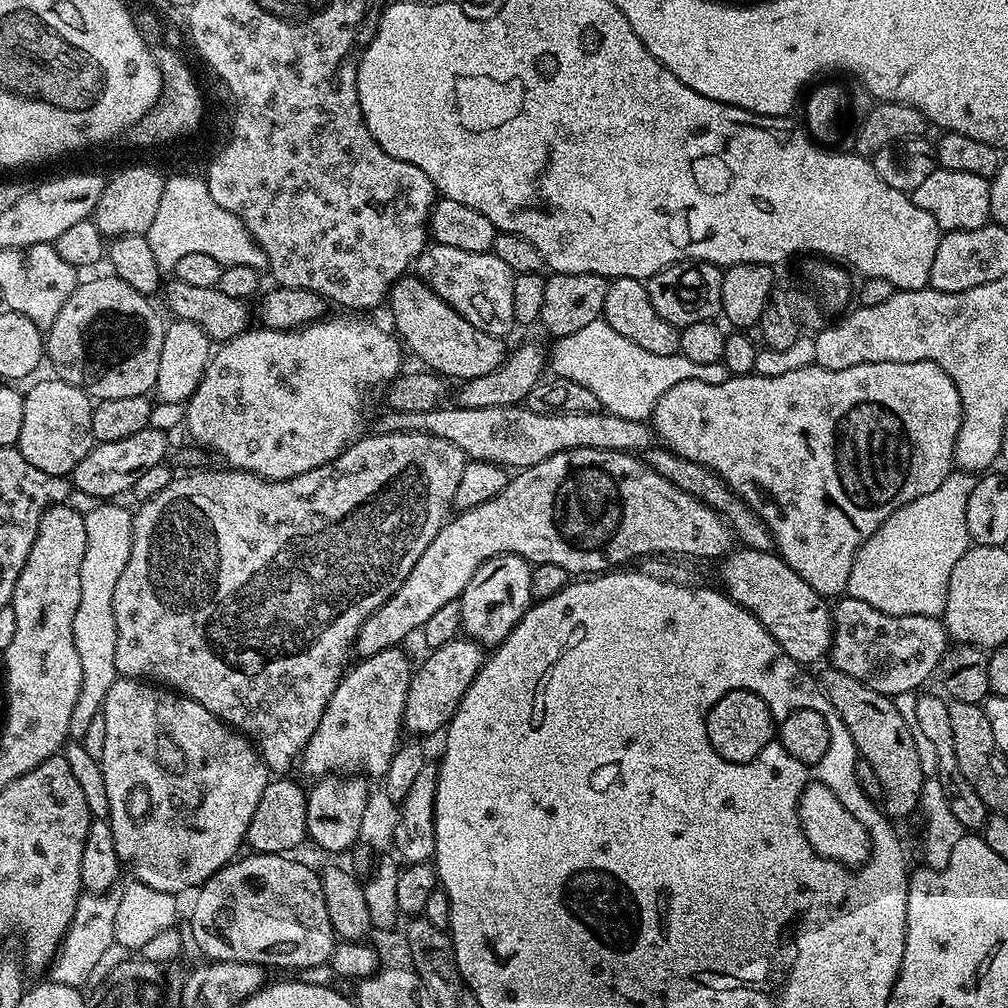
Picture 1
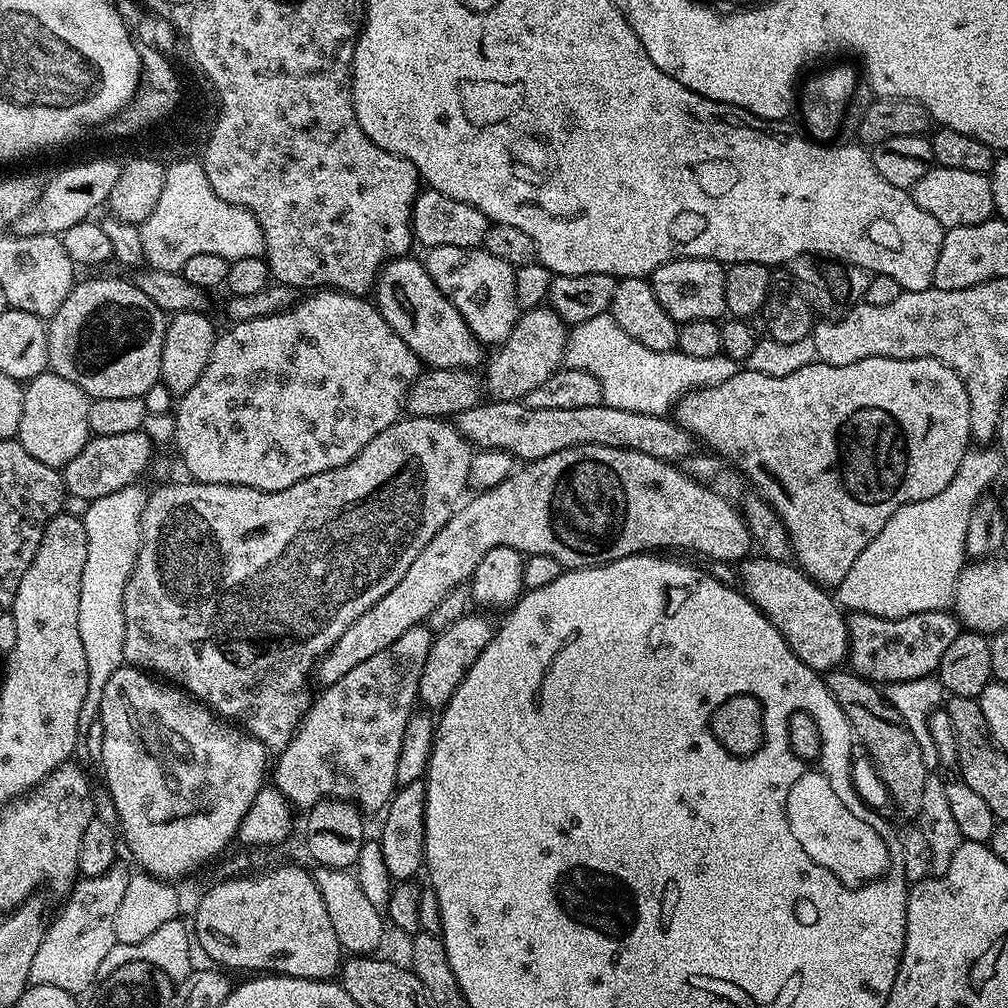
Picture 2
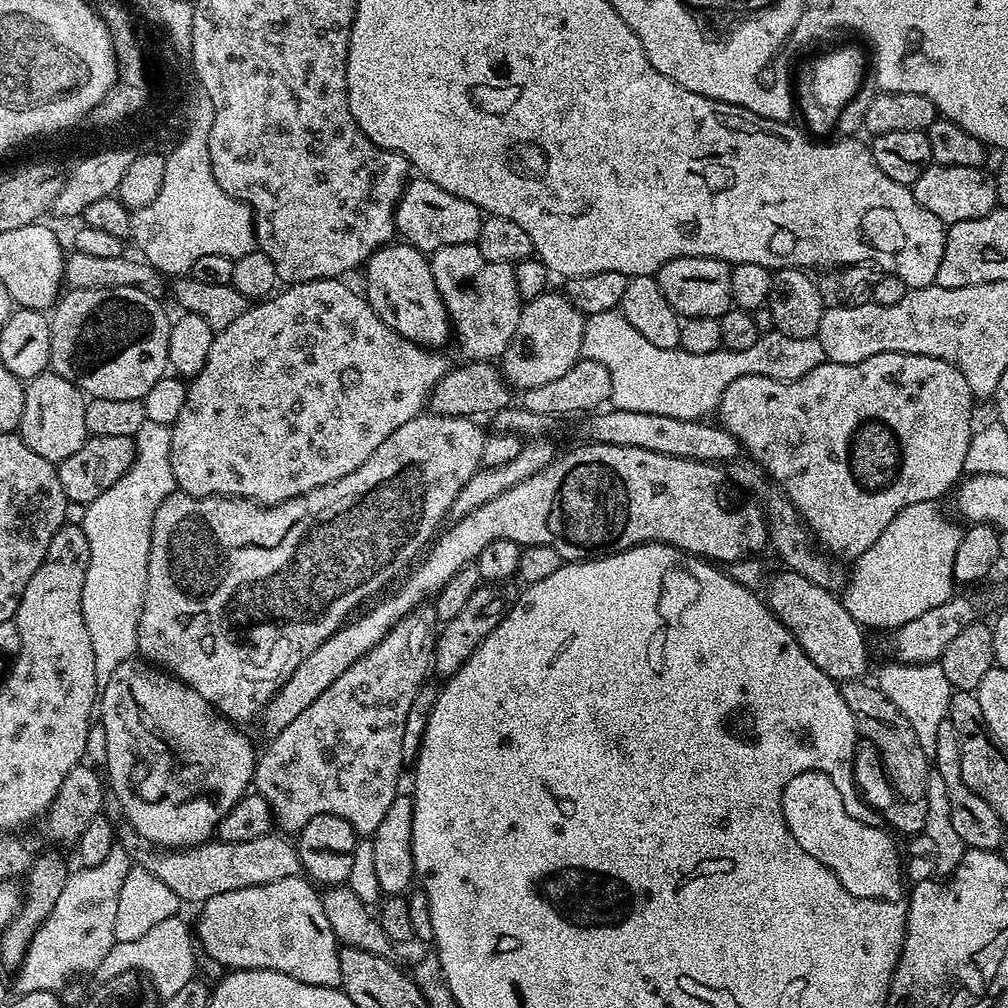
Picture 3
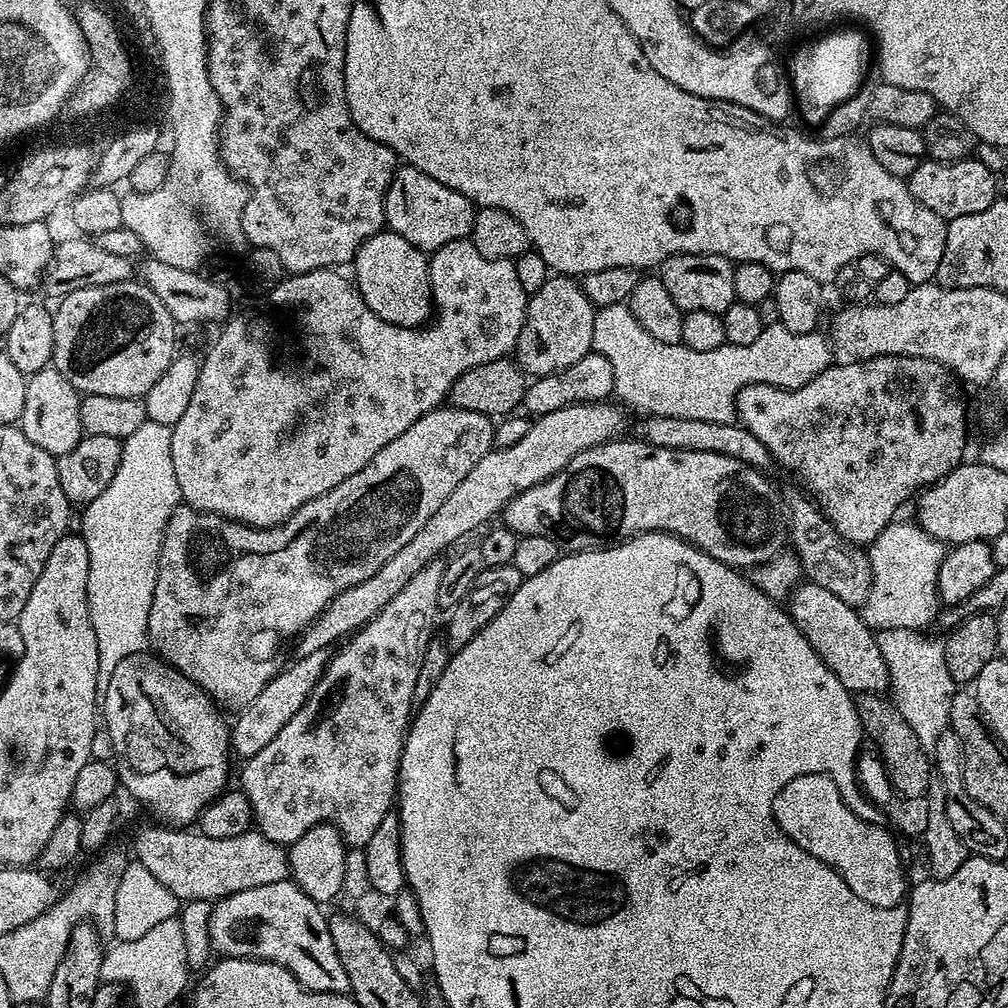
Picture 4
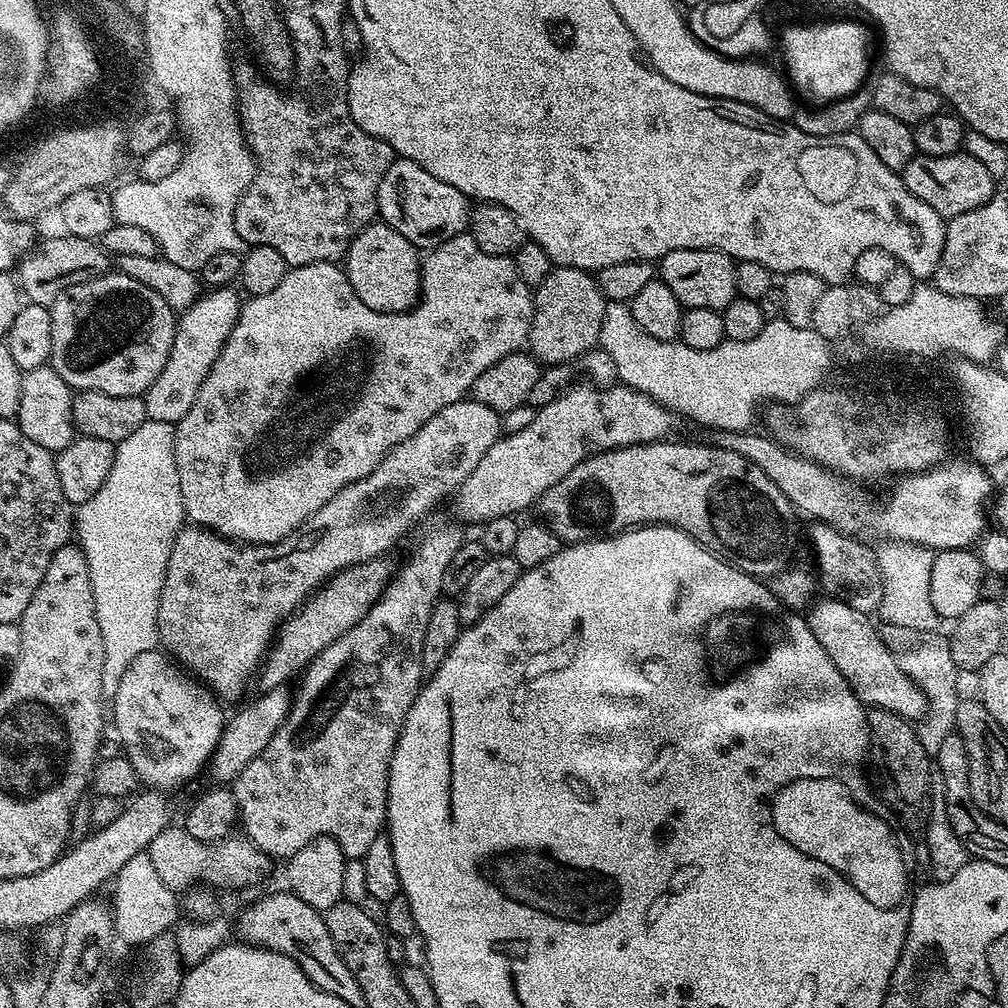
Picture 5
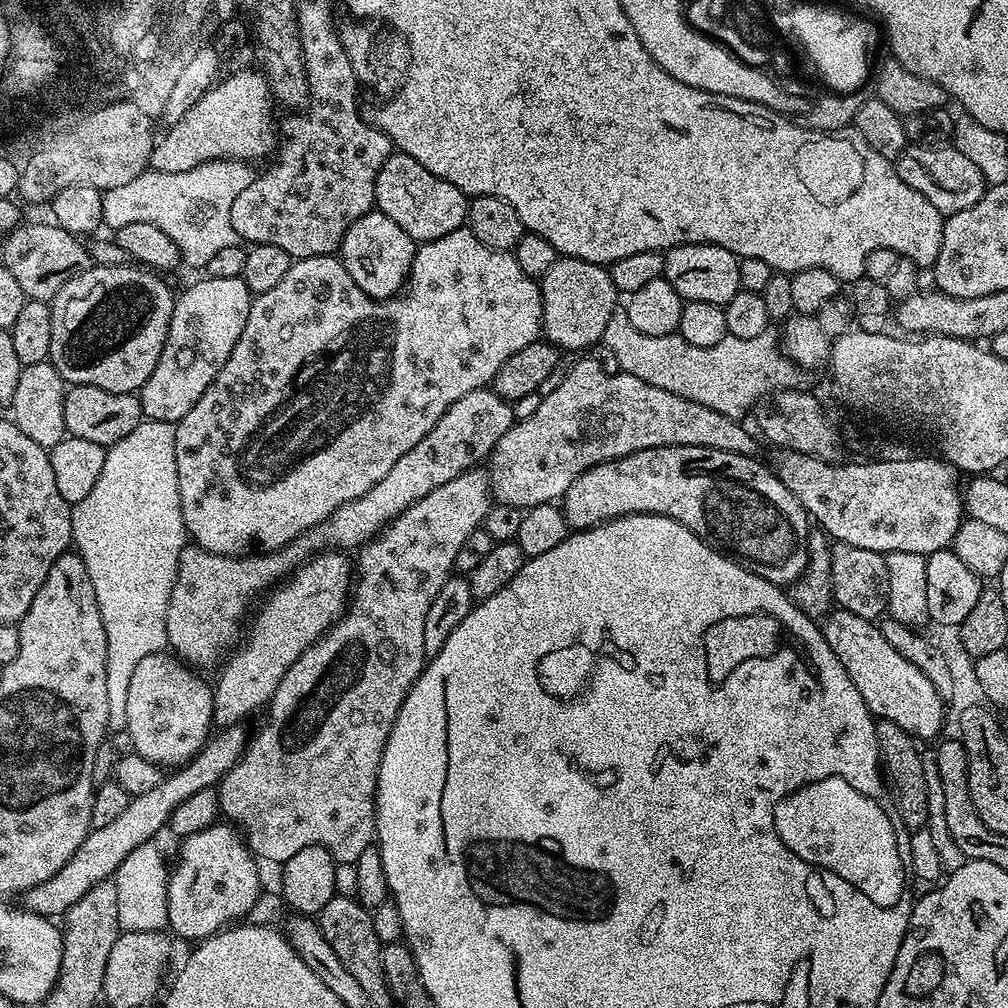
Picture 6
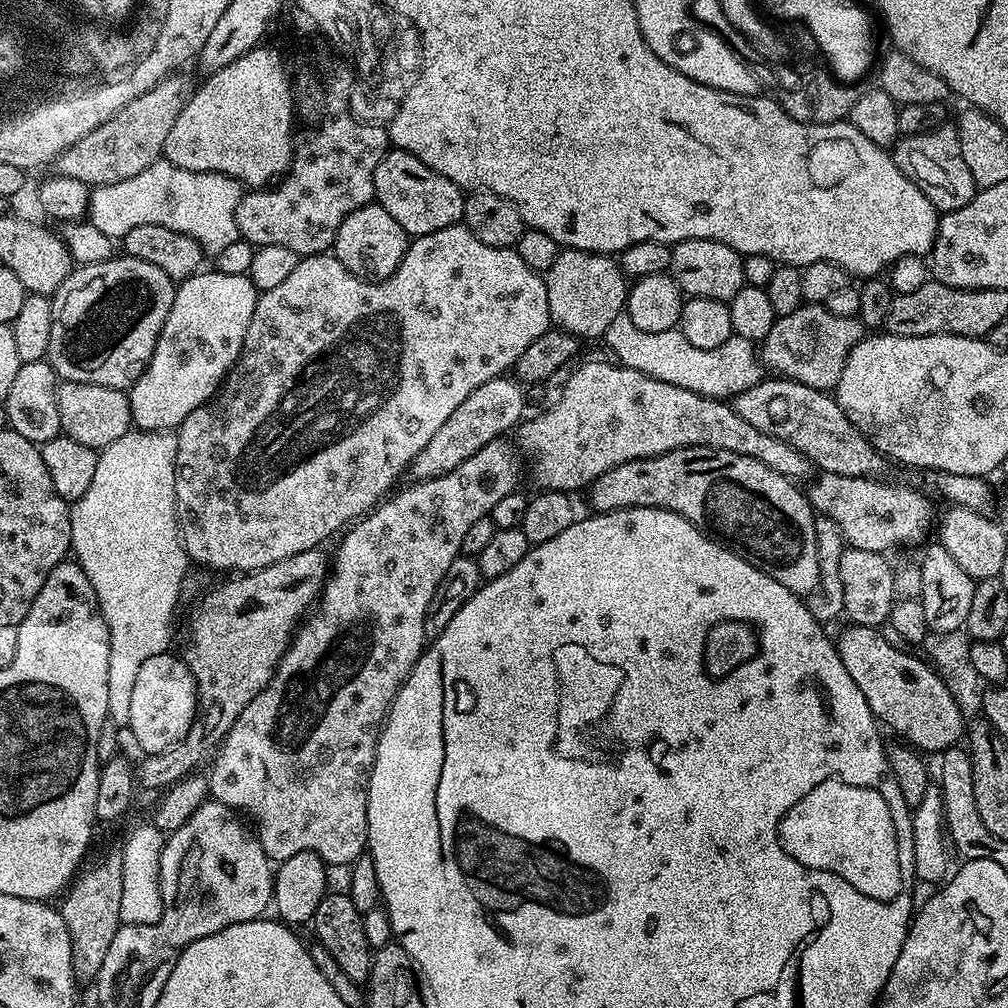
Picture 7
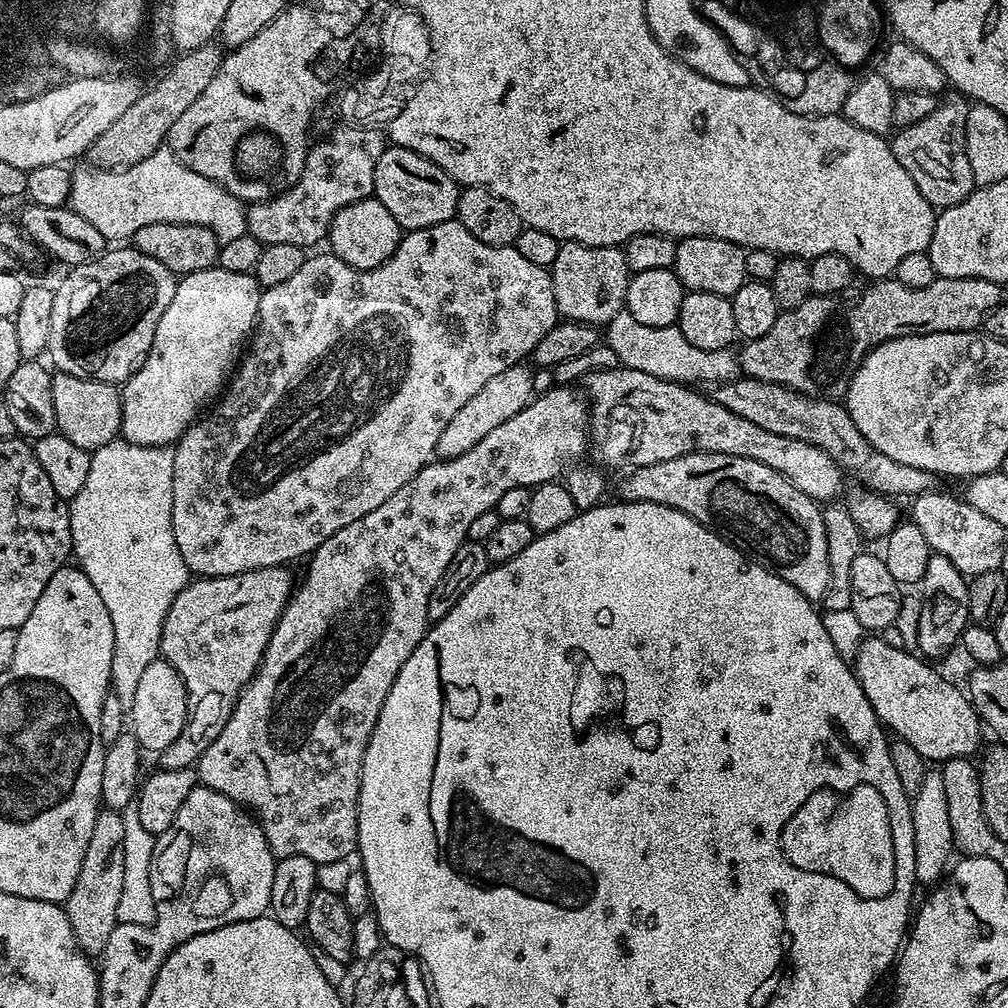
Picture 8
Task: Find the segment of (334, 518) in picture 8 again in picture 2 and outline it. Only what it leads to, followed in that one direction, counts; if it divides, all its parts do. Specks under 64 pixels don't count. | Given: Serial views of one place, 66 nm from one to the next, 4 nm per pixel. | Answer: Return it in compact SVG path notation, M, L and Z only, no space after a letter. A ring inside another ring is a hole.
M438 246L429 249L426 255L428 256L424 258L424 265L434 278L435 285L446 294L446 298L450 298L458 314L463 315L481 344L485 346L503 344L516 325L518 315L514 294L516 269L502 262L502 258L485 252L483 247ZM346 293L346 300L352 302L352 316L336 318L336 326L330 332L322 330L316 338L316 300L310 294L305 295L306 320L272 320L269 316L251 318L249 321L238 321L231 325L229 332L221 331L216 337L216 344L210 354L206 368L194 386L187 390L184 396L179 397L174 408L176 429L172 431L171 439L176 440L176 448L180 451L180 460L189 472L191 479L197 484L237 484L250 486L254 490L263 492L277 492L294 486L302 478L310 478L314 474L322 474L326 470L334 470L338 466L346 466L355 456L364 449L369 442L378 436L382 430L392 425L401 417L404 400L408 396L409 388L422 371L422 365L417 356L409 349L398 334L394 334L389 324L375 308L375 305L365 297ZM316 342L316 356L308 356L308 348L312 350Z

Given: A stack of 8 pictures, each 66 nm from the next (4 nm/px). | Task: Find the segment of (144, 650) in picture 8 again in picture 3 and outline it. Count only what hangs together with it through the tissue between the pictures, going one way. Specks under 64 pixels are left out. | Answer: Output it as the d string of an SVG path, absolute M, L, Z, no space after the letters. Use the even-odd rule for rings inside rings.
M145 420L134 439L136 460L106 494L98 494L94 502L87 504L86 522L82 526L86 542L90 542L90 566L82 586L82 618L86 618L90 647L94 650L94 674L100 686L122 662L137 655L136 635L144 605L154 514L168 495L177 491L170 466L171 427Z

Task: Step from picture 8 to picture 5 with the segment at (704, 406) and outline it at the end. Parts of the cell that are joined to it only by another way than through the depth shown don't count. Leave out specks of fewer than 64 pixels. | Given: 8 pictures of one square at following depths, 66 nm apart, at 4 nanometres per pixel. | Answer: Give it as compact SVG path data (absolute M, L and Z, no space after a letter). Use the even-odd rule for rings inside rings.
M591 382L573 383L564 389L559 396L546 406L536 409L534 422L518 434L504 434L490 450L474 470L470 470L470 478L466 478L454 493L456 500L456 512L468 524L483 525L490 518L502 518L503 516L516 516L523 508L528 508L537 503L540 495L550 486L562 482L578 462L590 458L599 452L609 452L615 448L625 448L631 444L654 444L658 440L667 440L678 423L675 412L671 412L666 406L662 406L654 398L642 394L638 390L628 388L622 383L615 383L611 388L597 388Z

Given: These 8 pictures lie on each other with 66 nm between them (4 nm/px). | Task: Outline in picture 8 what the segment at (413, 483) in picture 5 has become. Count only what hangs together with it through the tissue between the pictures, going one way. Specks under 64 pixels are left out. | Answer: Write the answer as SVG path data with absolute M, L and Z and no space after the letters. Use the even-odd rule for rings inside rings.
M521 362L490 378L490 382L486 382L486 386L482 386L482 390L478 390L478 394L474 394L474 398L470 398L470 402L466 402L466 406L462 406L454 418L450 418L446 430L442 430L442 438L438 438L435 455L442 460L458 458L458 454L466 454L470 446L482 442L490 430L502 426L506 418L514 418L514 414L521 412L534 399L532 373L533 369L527 363Z

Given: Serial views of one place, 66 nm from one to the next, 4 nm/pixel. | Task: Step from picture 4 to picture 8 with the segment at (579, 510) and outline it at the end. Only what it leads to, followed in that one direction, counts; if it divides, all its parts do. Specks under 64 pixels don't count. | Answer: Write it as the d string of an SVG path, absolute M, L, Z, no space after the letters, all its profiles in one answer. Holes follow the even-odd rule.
M691 452L666 462L654 462L654 466L633 468L620 484L624 500L654 502L670 506L690 518L694 518L710 531L718 533L726 543L735 546L749 560L758 562L778 578L790 582L807 600L823 601L830 582L830 558L826 554L826 526L822 522L821 505L811 500L798 486L786 482L778 470L754 462L754 458L738 458L734 454Z

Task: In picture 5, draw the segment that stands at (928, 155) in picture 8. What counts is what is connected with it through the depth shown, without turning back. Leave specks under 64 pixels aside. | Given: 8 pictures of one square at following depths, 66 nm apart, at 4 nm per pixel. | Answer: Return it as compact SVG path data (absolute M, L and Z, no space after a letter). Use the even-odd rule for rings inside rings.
M964 150L942 158L917 154L902 169L902 175L906 190L910 190L914 198L922 198L926 206L931 206L939 216L945 218L966 214L966 210L978 210L978 206L990 202L990 198L998 192L998 180L977 158L969 156Z

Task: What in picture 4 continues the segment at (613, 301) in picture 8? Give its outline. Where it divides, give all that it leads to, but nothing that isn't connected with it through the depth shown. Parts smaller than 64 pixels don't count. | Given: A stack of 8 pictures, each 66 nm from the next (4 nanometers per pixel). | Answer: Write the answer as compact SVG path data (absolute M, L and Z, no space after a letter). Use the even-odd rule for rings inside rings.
M549 275L542 290L529 295L526 318L514 349L516 363L532 378L574 366L578 358L592 351L596 310L596 305L586 298L583 283L579 279Z

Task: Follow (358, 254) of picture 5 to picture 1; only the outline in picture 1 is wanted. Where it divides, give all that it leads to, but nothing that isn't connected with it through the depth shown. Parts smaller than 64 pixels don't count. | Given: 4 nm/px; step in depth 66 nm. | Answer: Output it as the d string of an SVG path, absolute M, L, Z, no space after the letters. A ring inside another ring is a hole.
M405 274L401 276L400 279L392 285L392 291L388 293L386 304L387 307L392 307L392 320L396 323L396 330L394 329L395 335L399 337L403 347L407 349L409 353L412 351L413 354L424 363L421 365L423 365L425 369L431 370L445 378L451 378L451 376L453 376L453 378L456 379L456 382L463 382L466 380L473 380L474 378L482 378L482 374L490 374L492 370L498 370L498 366L503 364L506 355L506 347L504 348L505 341L501 339L501 337L490 334L486 330L478 330L478 326L474 326L469 320L464 318L462 314L458 314L458 310L452 309L450 305L448 305L446 301L443 301L437 293L433 292L433 290L431 290L418 275Z

